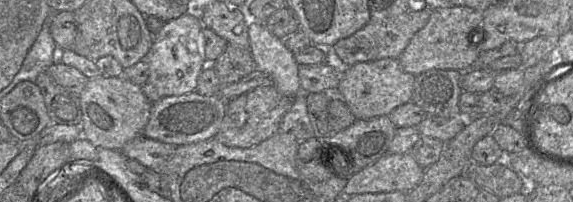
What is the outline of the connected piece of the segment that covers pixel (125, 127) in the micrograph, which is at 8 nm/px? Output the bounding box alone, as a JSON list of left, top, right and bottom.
[79,76,152,149]

